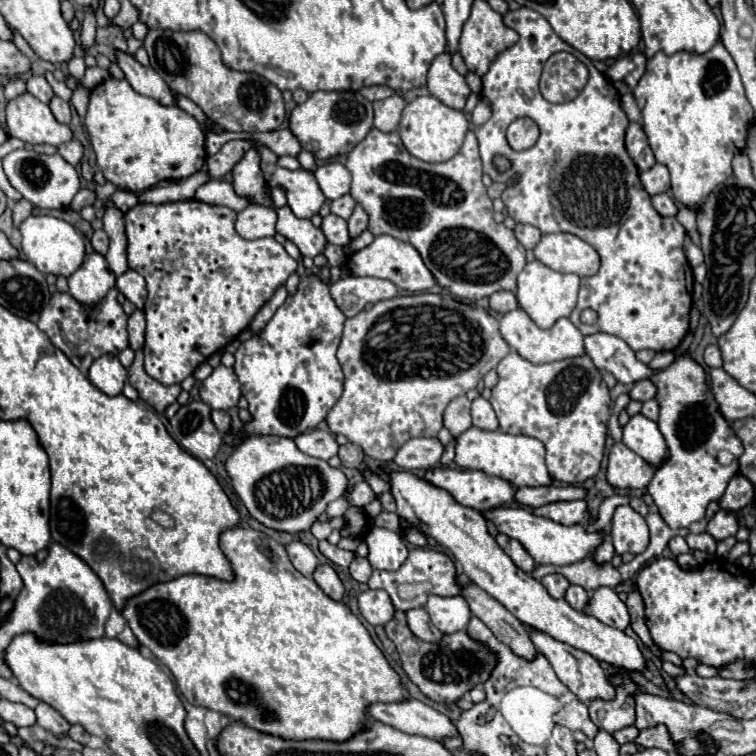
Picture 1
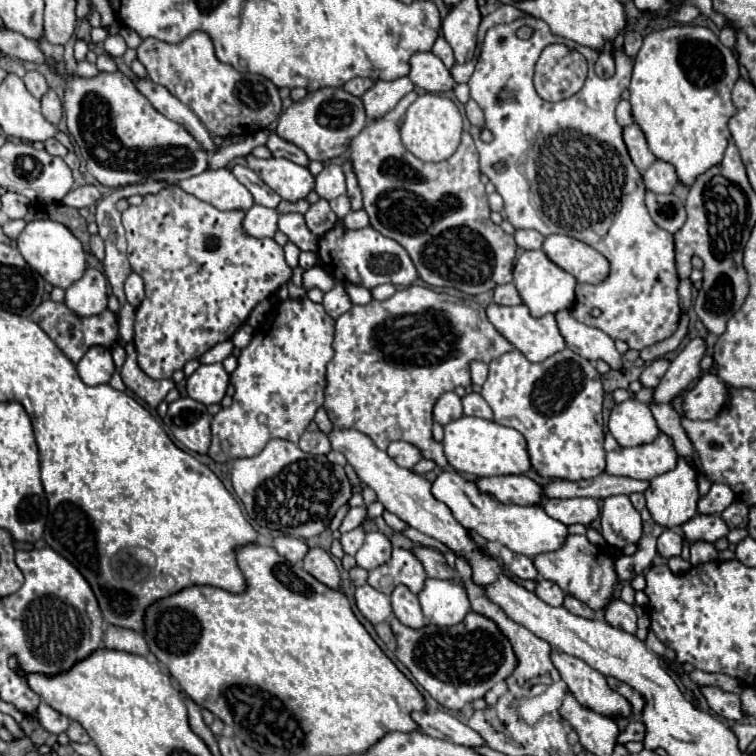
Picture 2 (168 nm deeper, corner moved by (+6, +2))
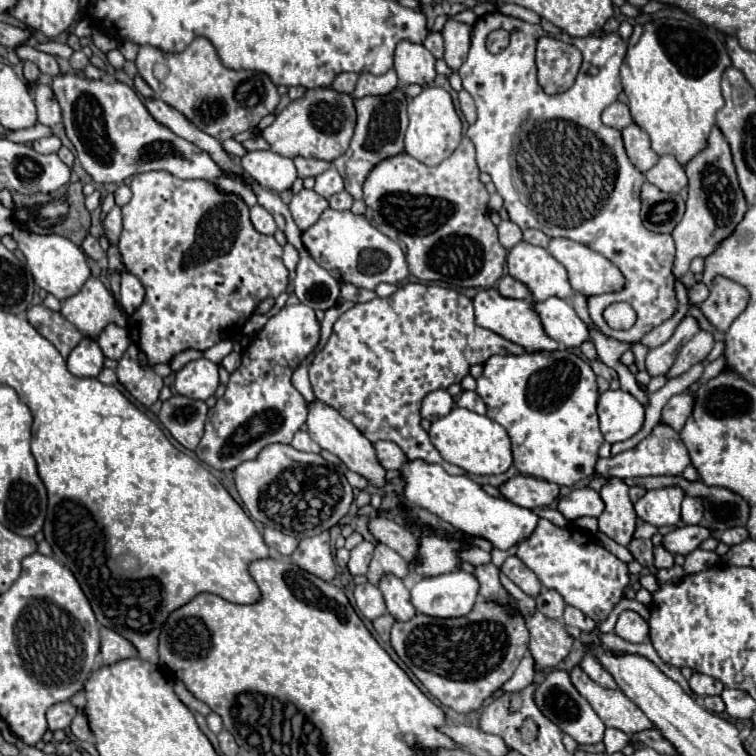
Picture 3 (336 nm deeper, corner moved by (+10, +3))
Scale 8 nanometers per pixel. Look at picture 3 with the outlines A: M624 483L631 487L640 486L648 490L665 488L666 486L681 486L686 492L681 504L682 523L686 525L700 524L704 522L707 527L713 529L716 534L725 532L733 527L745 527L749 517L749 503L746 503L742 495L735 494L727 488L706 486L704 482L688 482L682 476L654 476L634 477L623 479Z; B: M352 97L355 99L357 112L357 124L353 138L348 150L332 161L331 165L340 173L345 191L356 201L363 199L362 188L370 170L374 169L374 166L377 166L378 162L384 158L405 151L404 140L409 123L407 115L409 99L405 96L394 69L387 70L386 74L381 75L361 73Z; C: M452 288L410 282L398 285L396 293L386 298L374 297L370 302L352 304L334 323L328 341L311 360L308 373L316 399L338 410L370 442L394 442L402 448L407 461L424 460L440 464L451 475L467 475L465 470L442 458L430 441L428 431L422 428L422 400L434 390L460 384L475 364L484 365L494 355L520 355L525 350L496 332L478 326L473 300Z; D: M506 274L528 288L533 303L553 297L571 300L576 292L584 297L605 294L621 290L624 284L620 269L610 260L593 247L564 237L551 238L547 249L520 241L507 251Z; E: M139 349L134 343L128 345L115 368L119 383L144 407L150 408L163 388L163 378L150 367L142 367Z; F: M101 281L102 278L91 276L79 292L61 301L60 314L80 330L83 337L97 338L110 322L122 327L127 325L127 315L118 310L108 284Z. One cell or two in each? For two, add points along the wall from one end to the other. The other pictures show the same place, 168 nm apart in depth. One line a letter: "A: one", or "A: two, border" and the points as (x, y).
A: two, border (686, 495), (699, 496), (701, 498), (703, 521)
B: two, border (399, 87), (396, 87), (387, 94), (369, 95), (355, 99)
C: one
D: two, border (547, 249), (565, 269), (567, 280), (574, 293)
E: one
F: one

